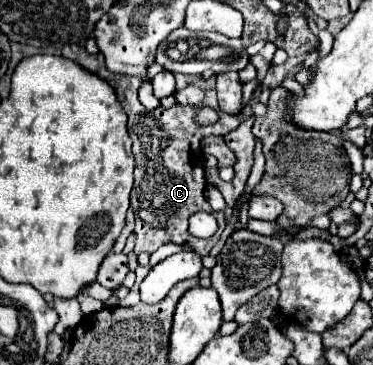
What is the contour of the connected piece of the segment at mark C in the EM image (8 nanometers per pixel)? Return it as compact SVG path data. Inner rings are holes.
M65 45L63 47L63 57L75 61L83 69L99 75L103 81L107 81L115 93L117 99L121 101L123 109L129 115L129 135L133 141L133 153L135 153L135 185L131 191L131 209L135 211L135 233L137 233L137 243L135 243L135 253L147 251L153 253L165 243L189 243L197 251L197 255L205 257L209 255L211 247L219 241L221 231L225 227L223 213L217 211L215 219L219 223L217 233L211 239L197 239L187 231L187 219L197 213L197 211L209 211L213 213L211 205L205 199L205 157L201 151L201 141L209 135L225 135L233 131L241 121L239 117L227 115L219 109L217 105L217 95L215 89L205 91L205 105L211 105L219 113L217 125L209 127L199 127L193 121L193 115L197 107L183 107L183 105L173 105L171 109L159 107L155 111L145 111L145 107L137 99L137 91L141 85L141 79L133 75L115 75L107 71L103 55L89 55L85 47L81 45Z

